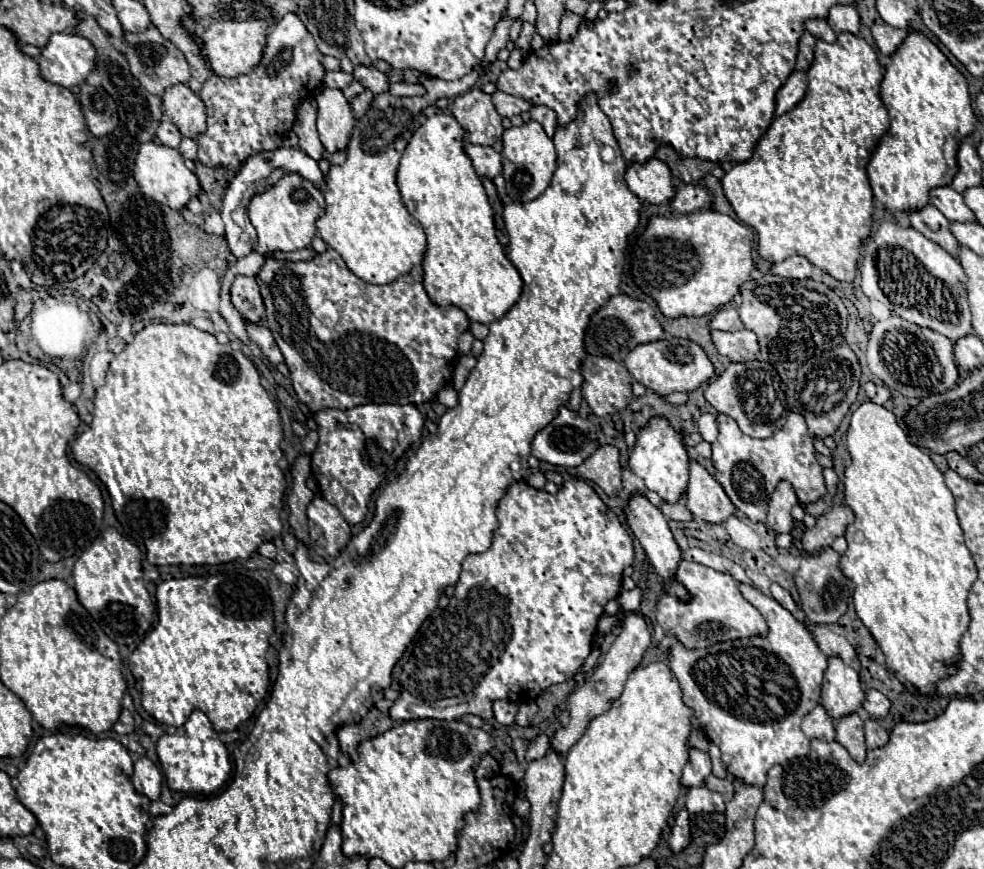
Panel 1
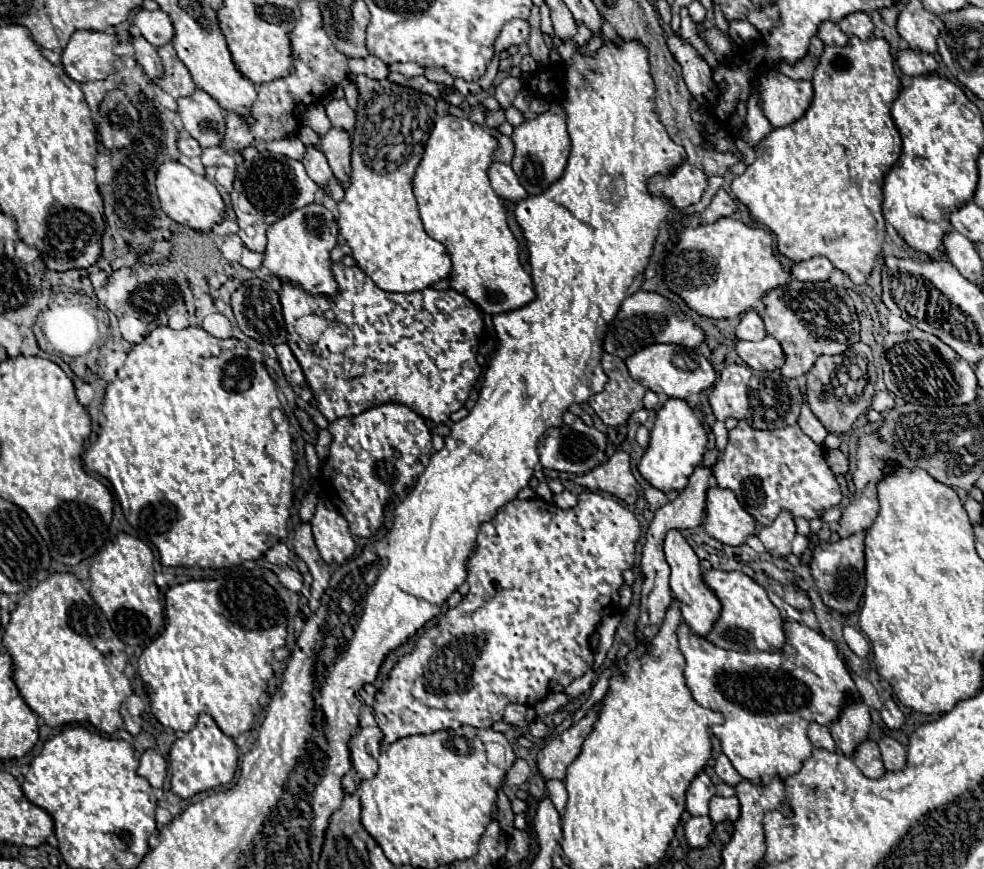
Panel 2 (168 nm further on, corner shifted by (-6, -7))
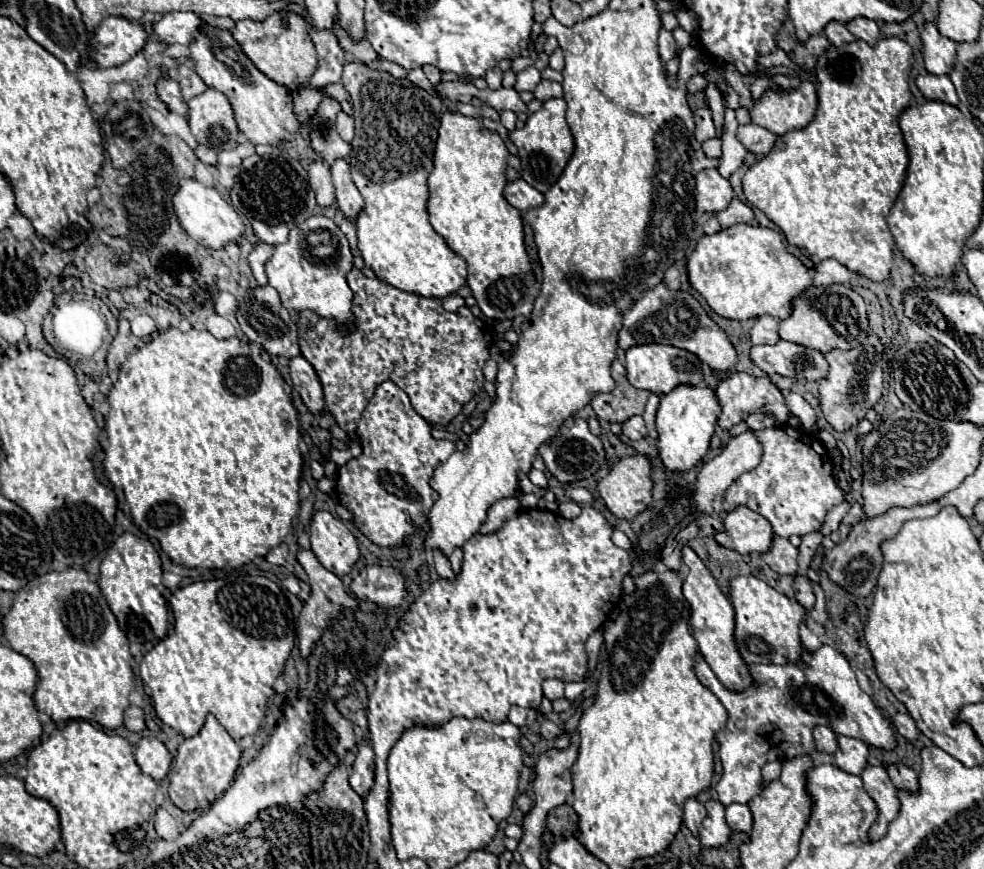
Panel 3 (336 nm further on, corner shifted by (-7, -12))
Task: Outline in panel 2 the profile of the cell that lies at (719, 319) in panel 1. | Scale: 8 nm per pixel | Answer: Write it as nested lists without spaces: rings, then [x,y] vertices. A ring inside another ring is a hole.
[[[749,310],[741,316],[741,322],[737,326],[737,338],[739,340],[763,340],[767,336],[765,324],[759,312]]]

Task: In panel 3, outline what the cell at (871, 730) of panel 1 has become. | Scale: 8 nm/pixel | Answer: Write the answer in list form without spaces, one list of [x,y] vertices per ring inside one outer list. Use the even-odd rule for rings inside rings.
[[[892,763],[886,767],[886,771],[896,787],[910,789],[910,791],[918,789],[918,773],[912,767],[906,767],[904,763]]]

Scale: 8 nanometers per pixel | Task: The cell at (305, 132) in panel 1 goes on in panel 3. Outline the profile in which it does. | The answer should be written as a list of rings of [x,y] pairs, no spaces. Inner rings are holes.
[[[314,159],[308,167],[310,187],[316,193],[316,201],[320,207],[328,207],[334,203],[334,183],[330,175],[330,167],[322,159]]]

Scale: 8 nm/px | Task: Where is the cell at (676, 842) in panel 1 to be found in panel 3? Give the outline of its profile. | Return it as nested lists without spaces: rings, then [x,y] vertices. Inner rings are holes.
[[[706,801],[706,819],[698,831],[698,841],[702,847],[720,847],[728,841],[730,827],[724,821],[724,805],[720,801]]]

